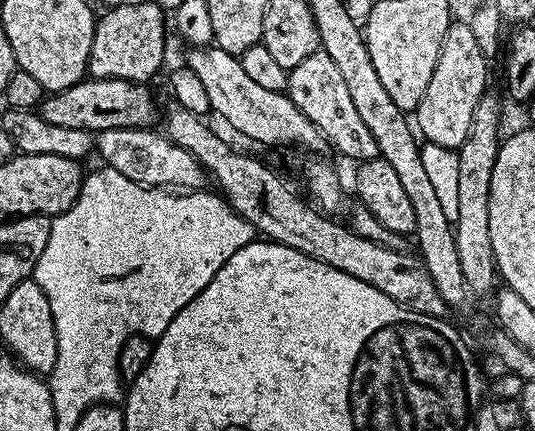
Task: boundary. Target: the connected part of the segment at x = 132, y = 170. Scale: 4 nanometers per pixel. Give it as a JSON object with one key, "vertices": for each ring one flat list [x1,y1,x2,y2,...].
{"vertices":[[117,127,102,129,97,135,97,153,103,156,102,164,113,171,121,171,125,179,148,187,158,187,164,191,203,191,208,188,209,178,203,164,185,147,177,147,167,138,166,132,158,128]]}

